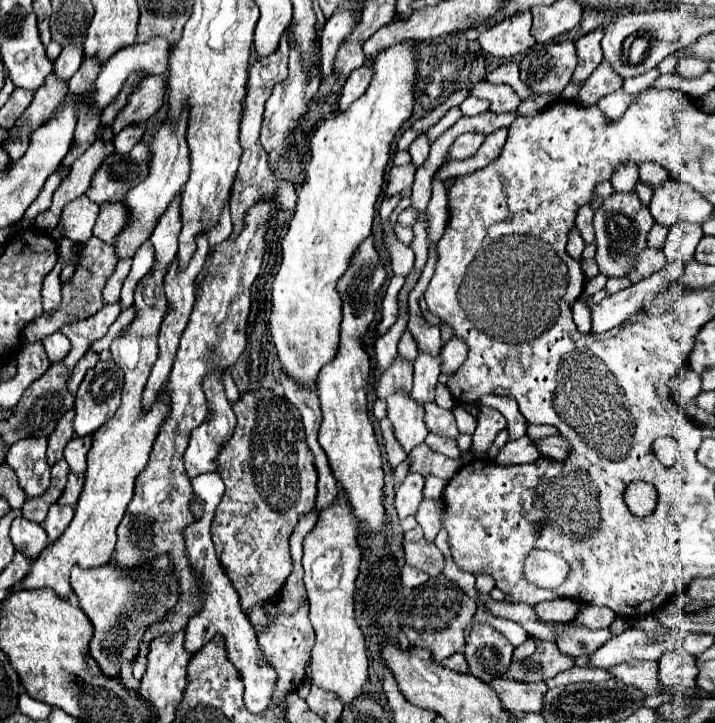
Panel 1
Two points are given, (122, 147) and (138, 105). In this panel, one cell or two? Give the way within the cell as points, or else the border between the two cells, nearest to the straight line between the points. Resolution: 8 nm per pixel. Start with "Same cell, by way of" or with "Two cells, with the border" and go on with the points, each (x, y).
Two cells, with the border (115, 136), (117, 136), (123, 129), (128, 128), (128, 126), (145, 124)

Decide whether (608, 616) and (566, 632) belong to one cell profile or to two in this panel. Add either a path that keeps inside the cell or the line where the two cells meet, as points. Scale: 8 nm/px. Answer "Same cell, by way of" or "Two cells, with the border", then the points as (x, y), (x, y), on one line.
Two cells, with the border (576, 618), (578, 619), (578, 622), (585, 624), (585, 627), (588, 627), (589, 629), (595, 630), (598, 628), (610, 628)

